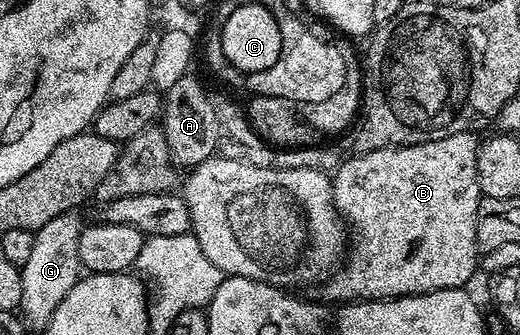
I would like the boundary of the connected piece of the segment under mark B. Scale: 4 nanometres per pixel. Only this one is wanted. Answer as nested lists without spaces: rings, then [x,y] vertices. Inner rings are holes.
[[[463,132],[421,144],[360,152],[336,176],[334,172],[336,211],[360,231],[360,237],[343,263],[319,285],[319,299],[338,305],[464,288],[476,268],[478,272],[476,223],[482,197],[476,162],[480,146],[477,133]]]

